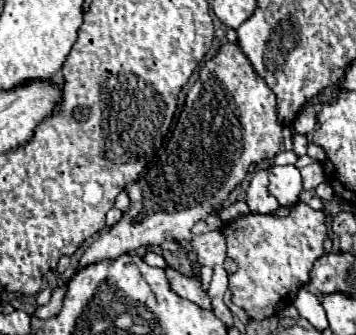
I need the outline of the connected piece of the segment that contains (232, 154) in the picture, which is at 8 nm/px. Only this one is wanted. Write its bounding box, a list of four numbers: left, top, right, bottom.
[76,43,282,271]

